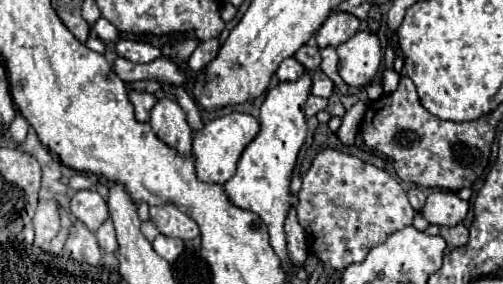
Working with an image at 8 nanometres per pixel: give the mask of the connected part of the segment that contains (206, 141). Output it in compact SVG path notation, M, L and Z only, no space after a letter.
M230 113L208 121L198 133L194 133L192 153L196 155L196 175L206 183L226 183L236 173L236 163L246 145L258 135L260 123L246 113Z

